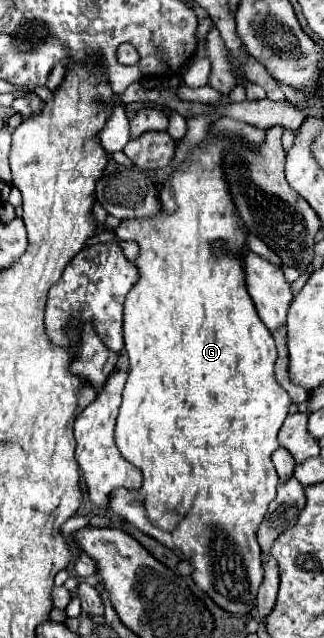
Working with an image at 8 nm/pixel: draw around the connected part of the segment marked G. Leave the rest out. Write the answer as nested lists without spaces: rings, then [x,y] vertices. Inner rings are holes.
[[[211,138],[207,144],[199,146],[193,152],[193,156],[189,160],[185,160],[185,164],[181,168],[177,168],[169,176],[169,180],[163,182],[163,186],[159,188],[159,198],[163,204],[161,214],[157,214],[153,218],[129,218],[129,220],[123,220],[119,228],[115,228],[115,236],[119,240],[135,240],[141,248],[141,256],[137,260],[141,280],[135,284],[135,288],[129,292],[129,296],[125,300],[123,338],[125,338],[125,350],[129,356],[129,376],[127,376],[127,384],[123,390],[123,404],[121,404],[119,416],[117,416],[115,444],[121,452],[121,456],[141,470],[143,486],[139,492],[127,492],[127,490],[113,492],[111,512],[119,514],[121,518],[127,518],[129,524],[133,524],[135,528],[143,530],[143,534],[155,538],[157,542],[161,542],[163,546],[173,550],[181,560],[191,562],[193,564],[191,578],[197,584],[197,588],[203,590],[219,608],[223,608],[225,612],[231,612],[239,620],[245,620],[247,618],[245,612],[249,612],[249,616],[251,616],[251,612],[257,604],[257,590],[259,590],[261,580],[263,580],[263,556],[261,556],[261,546],[257,544],[257,528],[259,528],[261,520],[265,518],[265,512],[267,512],[269,504],[273,502],[275,488],[279,484],[277,472],[273,472],[271,452],[279,448],[277,432],[279,432],[279,428],[287,416],[291,398],[275,380],[275,374],[273,374],[273,366],[275,366],[275,358],[277,358],[275,342],[273,342],[271,332],[265,328],[265,324],[257,316],[253,300],[245,288],[243,266],[235,254],[239,248],[245,248],[245,232],[243,232],[243,224],[241,224],[239,216],[235,214],[235,206],[233,206],[233,200],[229,196],[229,190],[227,190],[227,184],[225,184],[223,172],[221,172],[221,160],[223,160],[221,150],[223,150],[225,140],[229,140],[229,138]],[[217,238],[223,238],[229,244],[231,252],[225,256],[213,258],[209,244]]]

